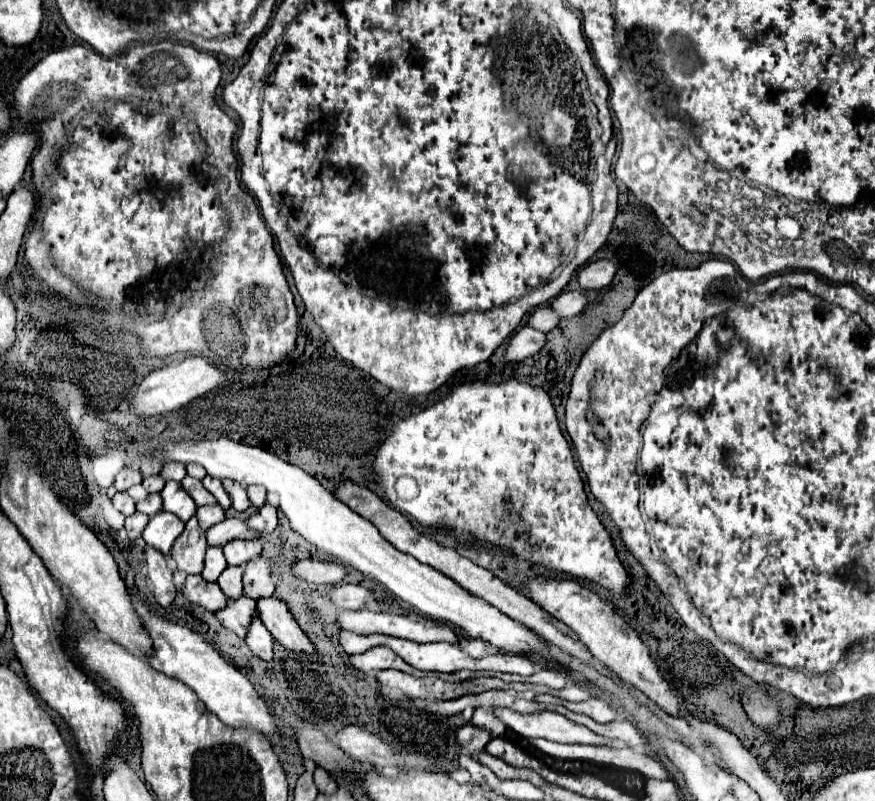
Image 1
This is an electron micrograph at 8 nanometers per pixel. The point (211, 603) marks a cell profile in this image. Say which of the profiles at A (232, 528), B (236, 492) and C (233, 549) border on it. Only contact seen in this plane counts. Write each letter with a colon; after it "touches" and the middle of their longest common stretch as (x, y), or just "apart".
A: apart
B: apart
C: apart

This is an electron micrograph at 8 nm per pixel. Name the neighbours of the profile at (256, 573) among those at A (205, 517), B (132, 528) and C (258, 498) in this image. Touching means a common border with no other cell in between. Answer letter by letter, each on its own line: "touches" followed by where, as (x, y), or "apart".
A: apart
B: apart
C: apart

